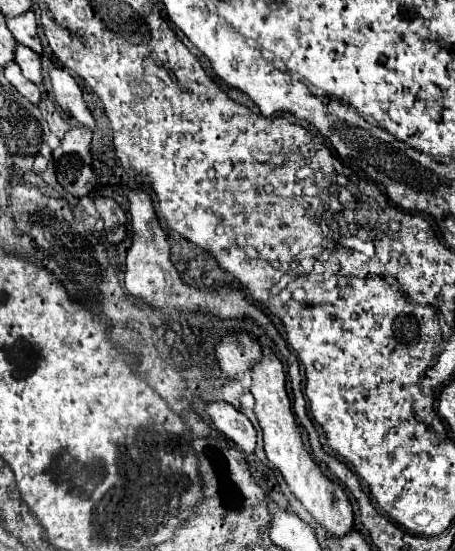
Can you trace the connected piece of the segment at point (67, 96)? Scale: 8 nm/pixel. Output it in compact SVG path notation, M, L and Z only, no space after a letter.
M49 69L49 79L51 79L51 93L55 103L81 125L95 129L95 121L83 103L81 89L73 79L73 75L63 69Z

